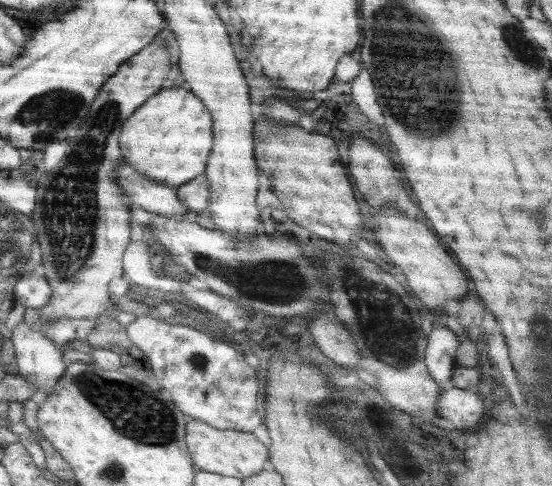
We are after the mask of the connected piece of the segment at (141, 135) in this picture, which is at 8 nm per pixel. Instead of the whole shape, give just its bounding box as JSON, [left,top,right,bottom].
[118,87,212,212]

